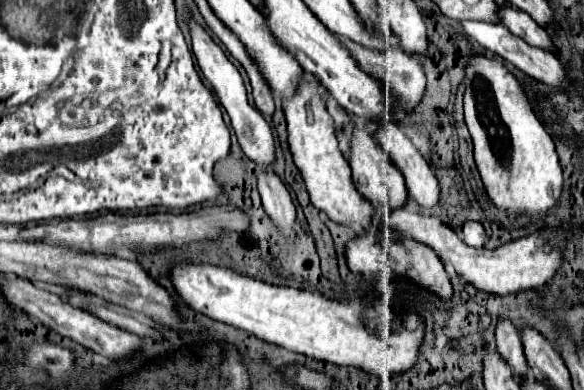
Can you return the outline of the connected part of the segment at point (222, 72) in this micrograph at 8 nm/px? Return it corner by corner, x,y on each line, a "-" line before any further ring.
195,21
189,23
191,27
191,45
193,45
193,53
197,57
199,69
205,75
205,79
213,85
215,95
219,97
219,103
225,107
225,111
229,113
231,119
231,127
239,139
239,145
243,149
243,153
261,169
269,169
275,161
275,139
271,133
269,123
265,121
265,117
249,105
247,101
247,93
245,93
245,85
243,79
239,75
239,71
235,69
235,65
225,57
225,53
221,51
219,45
213,43
213,39
205,33
205,29
201,25
197,25

